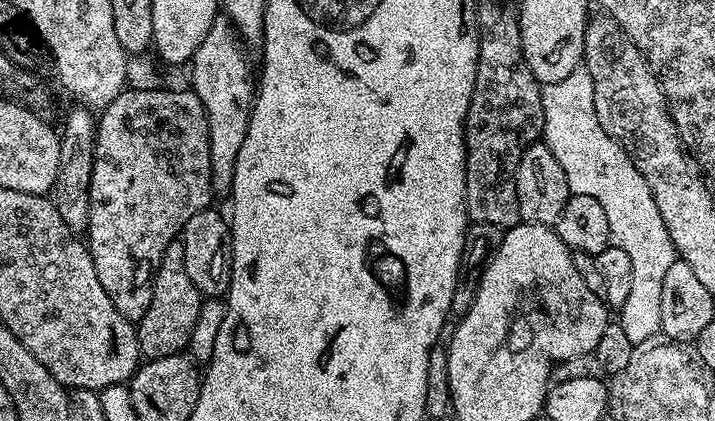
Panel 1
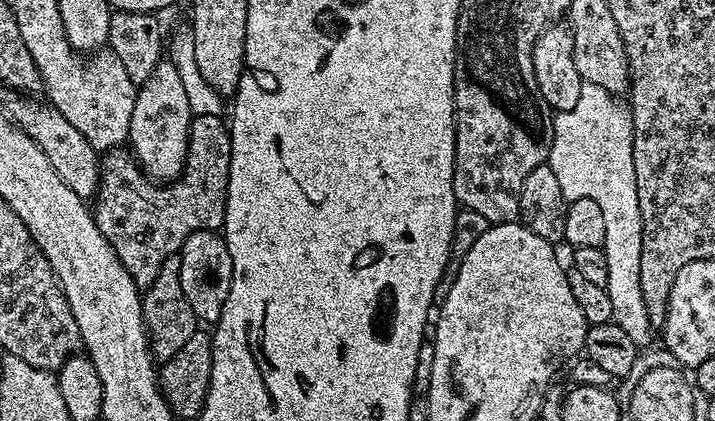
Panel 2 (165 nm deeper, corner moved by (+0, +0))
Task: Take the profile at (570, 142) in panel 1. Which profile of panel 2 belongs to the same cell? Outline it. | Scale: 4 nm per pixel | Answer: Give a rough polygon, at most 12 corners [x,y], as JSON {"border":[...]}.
{"border":[[586,86],[552,121],[568,201],[606,221],[612,323],[644,350],[632,114]]}

